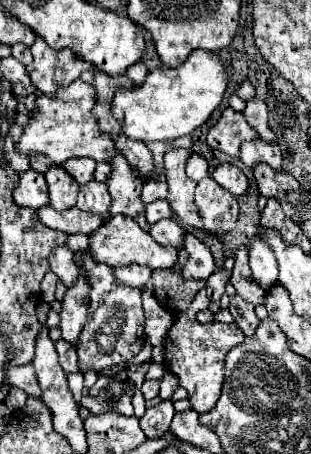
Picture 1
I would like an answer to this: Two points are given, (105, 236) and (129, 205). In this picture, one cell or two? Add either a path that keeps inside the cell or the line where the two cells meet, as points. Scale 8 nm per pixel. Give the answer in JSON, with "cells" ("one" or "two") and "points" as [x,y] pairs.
{"cells":"two","points":[[111,217],[124,214],[126,217],[131,217],[134,221],[137,221],[137,224],[144,231],[149,231]]}

